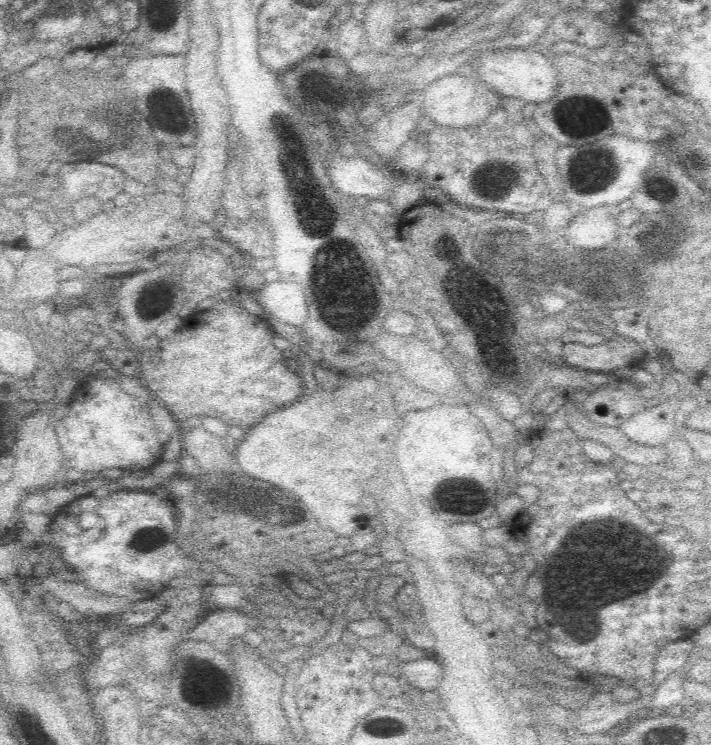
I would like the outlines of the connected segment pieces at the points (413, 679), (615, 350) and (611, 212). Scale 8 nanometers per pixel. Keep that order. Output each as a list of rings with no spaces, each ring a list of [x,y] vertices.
[[[432,658],[406,662],[400,668],[400,678],[408,680],[412,688],[434,690],[442,680],[442,666],[438,660],[432,660]]]
[[[615,336],[610,342],[593,346],[586,346],[576,341],[560,345],[563,351],[561,358],[558,359],[559,362],[591,372],[610,373],[628,367],[630,362],[634,362],[630,344],[620,340],[620,336]]]
[[[592,208],[584,210],[584,214],[578,214],[566,228],[566,240],[574,248],[594,250],[594,248],[606,248],[616,240],[616,208]]]

